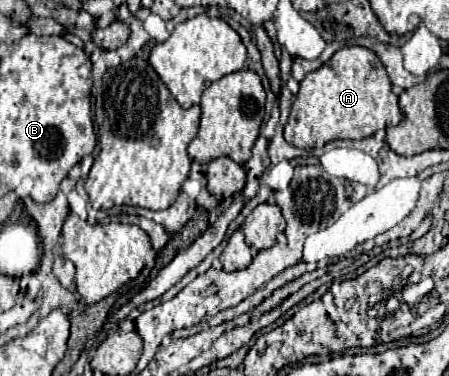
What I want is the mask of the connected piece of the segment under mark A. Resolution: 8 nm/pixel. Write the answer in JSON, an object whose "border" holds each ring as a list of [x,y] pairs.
{"border":[[[352,45],[336,51],[320,69],[300,81],[284,139],[300,149],[316,149],[334,139],[364,139],[402,121],[388,73],[372,49]]]}

